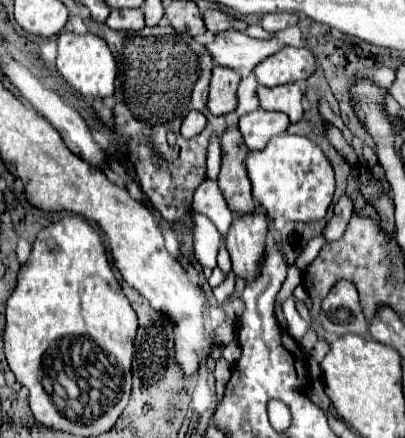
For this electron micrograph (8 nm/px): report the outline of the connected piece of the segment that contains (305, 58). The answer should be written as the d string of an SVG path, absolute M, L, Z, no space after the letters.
M283 47L255 67L257 81L267 87L307 79L315 71L315 55L307 47Z

